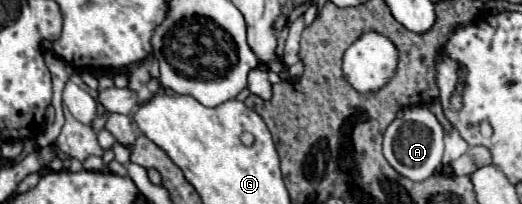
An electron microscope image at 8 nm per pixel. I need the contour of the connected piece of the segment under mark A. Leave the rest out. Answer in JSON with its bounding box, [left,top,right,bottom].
[382,104,444,182]

